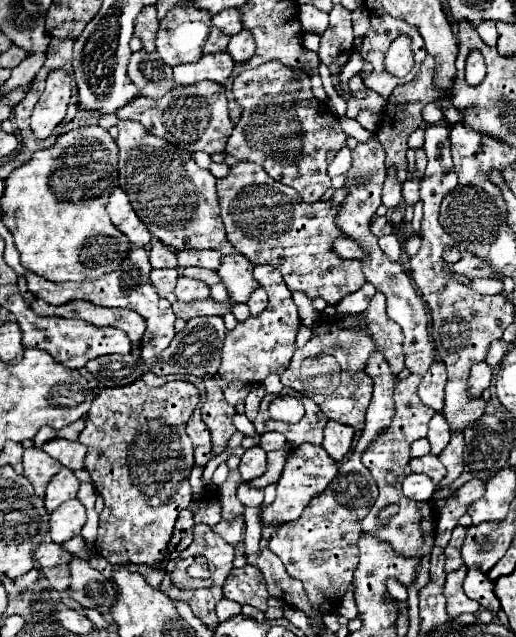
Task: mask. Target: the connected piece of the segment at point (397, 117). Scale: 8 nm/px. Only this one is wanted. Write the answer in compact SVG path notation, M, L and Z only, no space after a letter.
M425 56L425 62L421 64L419 74L405 86L395 88L393 94L389 96L389 106L385 106L383 112L383 122L381 128L377 130L377 138L381 140L381 144L387 150L387 158L385 158L385 168L395 168L397 170L397 180L403 184L407 178L407 140L411 136L411 132L415 132L417 128L423 126L423 118L421 118L421 110L429 104L429 102L437 102L437 90L433 88L433 56Z

